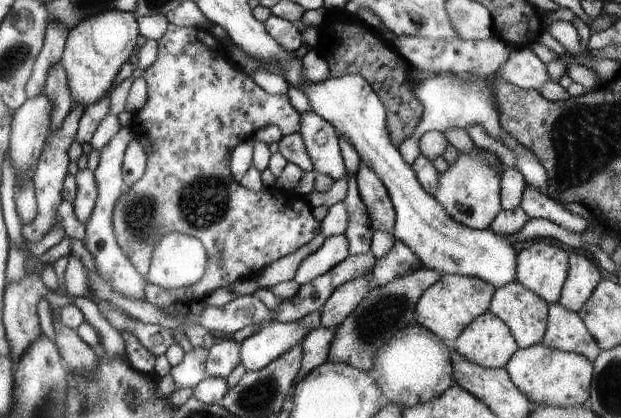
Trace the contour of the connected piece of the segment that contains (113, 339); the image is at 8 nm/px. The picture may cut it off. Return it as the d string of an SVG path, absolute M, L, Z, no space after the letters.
M76 298L74 300L74 306L82 310L84 314L84 322L88 322L90 326L96 326L96 332L100 336L100 348L102 352L106 352L106 356L114 356L114 354L120 354L120 352L126 352L126 344L124 344L124 334L112 330L108 326L108 322L98 316L96 312L96 304L92 300L84 300L84 298Z

